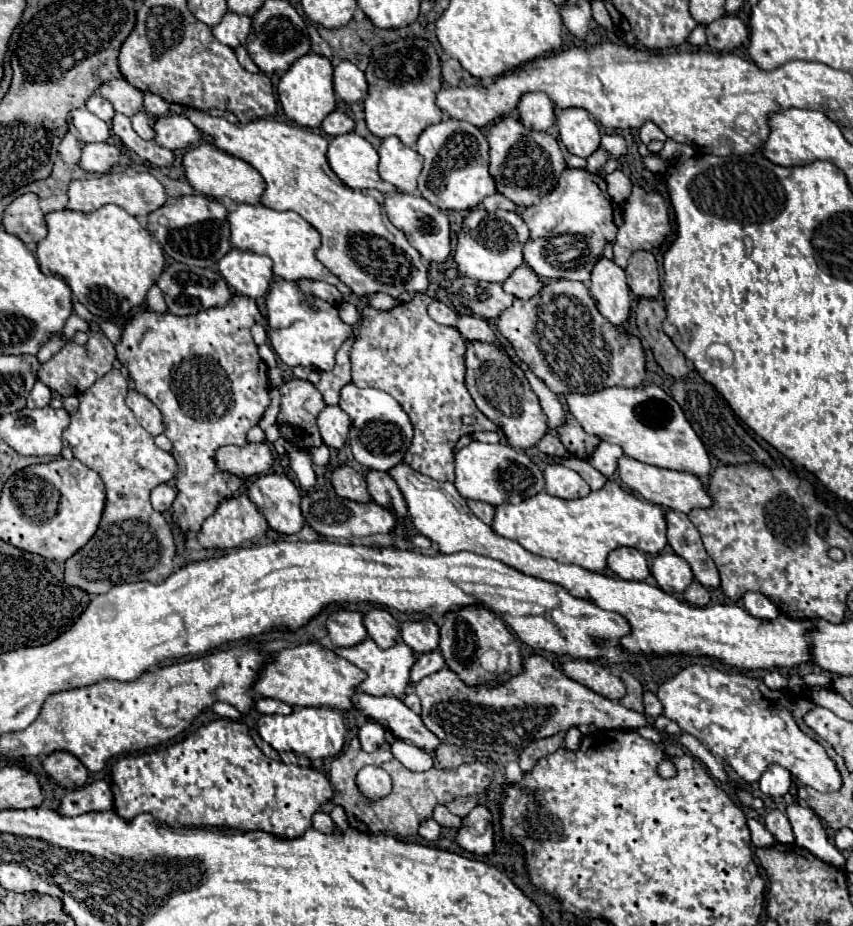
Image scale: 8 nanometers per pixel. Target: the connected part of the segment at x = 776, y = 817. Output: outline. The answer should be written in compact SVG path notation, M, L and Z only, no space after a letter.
M772 810L772 812L764 818L764 826L766 826L766 830L774 836L776 842L780 842L780 844L792 844L792 842L794 842L792 826L790 826L788 818L786 818L780 810Z

